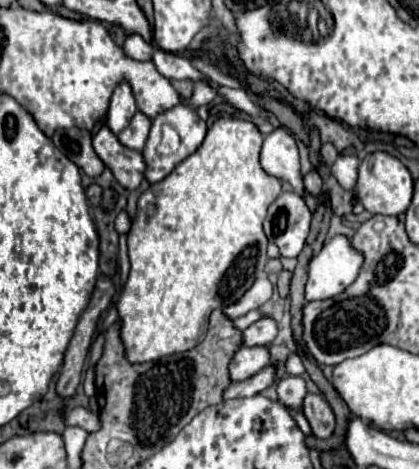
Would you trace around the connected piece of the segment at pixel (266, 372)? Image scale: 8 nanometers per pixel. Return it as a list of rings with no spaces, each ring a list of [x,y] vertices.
[[[270,362],[264,370],[260,370],[252,378],[242,380],[238,384],[232,384],[230,388],[226,388],[224,400],[228,400],[228,398],[240,398],[240,396],[254,396],[254,394],[270,388],[274,384],[274,380],[276,380],[276,368],[278,366]]]

